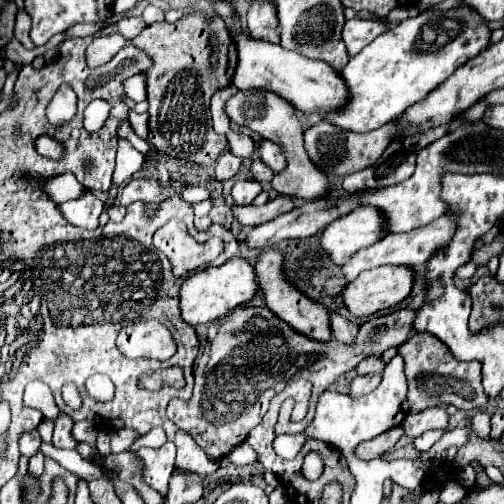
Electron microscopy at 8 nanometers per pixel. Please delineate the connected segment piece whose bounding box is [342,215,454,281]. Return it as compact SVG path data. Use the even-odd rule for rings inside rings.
M442 215L440 219L436 219L424 227L408 231L406 235L388 235L386 239L360 249L346 265L342 265L342 277L346 281L354 281L358 277L358 273L362 273L364 269L374 269L380 265L400 265L400 267L422 265L430 257L430 251L434 251L434 247L442 247L442 243L446 243L446 239L450 239L450 235L454 235L454 225L450 223L450 219L446 219L446 215Z

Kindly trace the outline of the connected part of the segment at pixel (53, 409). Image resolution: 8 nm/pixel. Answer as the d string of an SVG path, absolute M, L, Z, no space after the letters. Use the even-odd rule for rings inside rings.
M42 381L28 383L28 387L24 391L24 405L40 409L44 413L44 417L48 417L48 419L56 419L60 409L56 407L54 399L48 397L48 391L50 391L50 387Z

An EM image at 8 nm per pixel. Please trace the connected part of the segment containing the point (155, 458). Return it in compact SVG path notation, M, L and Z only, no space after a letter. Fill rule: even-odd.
M166 443L160 449L146 449L142 447L140 451L136 451L138 459L142 459L144 463L144 473L142 473L142 481L146 485L150 485L152 489L156 489L162 497L166 497L168 491L168 479L172 475L175 467L176 447L174 443Z

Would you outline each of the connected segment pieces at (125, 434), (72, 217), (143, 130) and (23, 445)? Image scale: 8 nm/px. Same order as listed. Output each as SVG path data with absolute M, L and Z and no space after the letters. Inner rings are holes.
M120 429L120 431L112 433L112 451L114 453L128 451L138 437L140 437L140 433L136 433L134 429Z
M86 191L80 199L66 201L58 207L62 215L66 215L66 219L80 229L96 229L98 217L104 211L104 203L98 197L94 197L90 191Z
M130 111L130 113L128 113L128 119L130 119L130 125L132 125L132 129L136 131L136 135L138 135L140 139L146 139L146 135L148 135L148 115L146 115L146 113L138 115L138 113Z
M34 429L34 431L28 431L28 433L22 433L20 435L20 453L22 455L26 455L26 457L32 457L36 451L38 451L38 447L40 447L40 435L38 435L38 431Z

